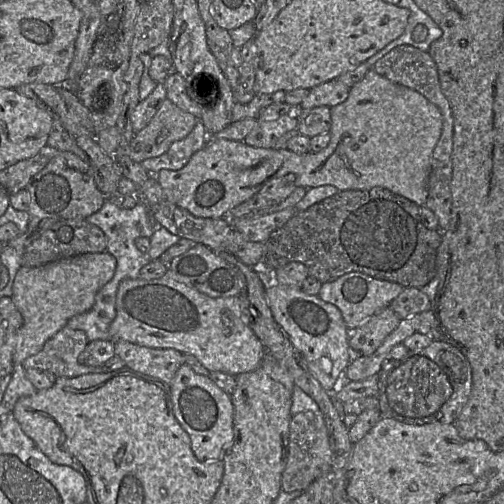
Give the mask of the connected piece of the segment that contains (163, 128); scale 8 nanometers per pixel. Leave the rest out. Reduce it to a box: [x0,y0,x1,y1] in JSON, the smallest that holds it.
[128,98,200,163]

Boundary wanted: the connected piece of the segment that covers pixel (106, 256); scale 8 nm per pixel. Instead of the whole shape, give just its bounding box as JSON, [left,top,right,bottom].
[13,253,116,363]

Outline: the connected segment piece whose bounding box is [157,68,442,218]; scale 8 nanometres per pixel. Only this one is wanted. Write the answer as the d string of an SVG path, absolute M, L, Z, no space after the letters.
M372 68L350 88L344 102L330 108L330 142L320 152L299 155L287 149L256 148L243 141L208 136L204 147L194 153L183 168L160 170L158 182L171 202L201 218L227 217L233 208L258 193L266 182L286 174L294 174L296 187L331 185L339 191L382 187L423 206L428 196L432 153L442 132L439 108L419 92L390 81Z

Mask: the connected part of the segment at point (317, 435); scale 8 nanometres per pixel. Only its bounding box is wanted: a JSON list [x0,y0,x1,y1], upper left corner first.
[281,411,331,491]

